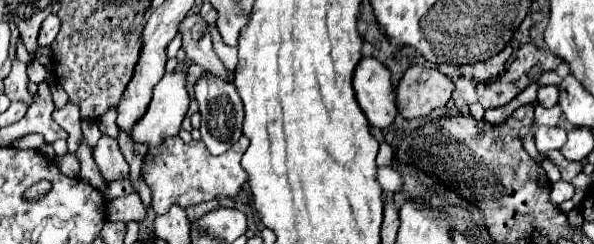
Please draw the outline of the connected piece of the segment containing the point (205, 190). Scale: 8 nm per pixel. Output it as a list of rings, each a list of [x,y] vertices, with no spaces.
[[[242,135],[240,141],[220,157],[212,157],[204,141],[184,143],[180,137],[168,137],[160,147],[150,147],[142,161],[142,179],[152,191],[154,213],[164,215],[172,205],[186,209],[188,205],[198,205],[218,197],[236,197],[248,181],[248,173],[240,167],[240,159],[248,149],[248,143],[248,137]]]

